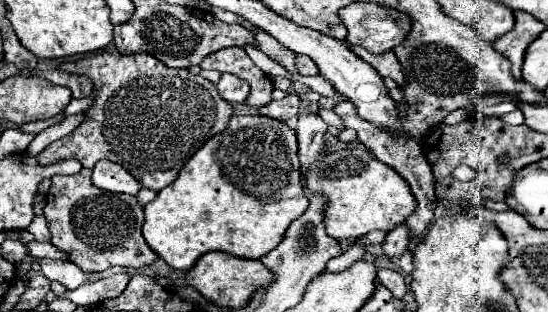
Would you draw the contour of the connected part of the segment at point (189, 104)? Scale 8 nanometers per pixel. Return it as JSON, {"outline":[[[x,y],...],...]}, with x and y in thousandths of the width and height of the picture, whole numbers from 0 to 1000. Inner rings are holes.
{"outline":[[[203,144],[184,170],[137,196],[137,234],[170,253],[177,317],[170,343],[155,362],[155,388],[130,433],[93,458],[68,497],[68,516],[75,529],[93,529],[133,503],[144,510],[151,535],[170,542],[177,516],[199,510],[221,522],[246,574],[261,587],[261,599],[294,612],[323,574],[330,535],[359,490],[359,478],[367,478],[378,446],[403,426],[422,381],[422,337],[400,311],[396,279],[385,260],[363,240],[349,240],[341,221],[312,221],[297,208],[286,183],[276,183],[268,170],[224,176]]]}

